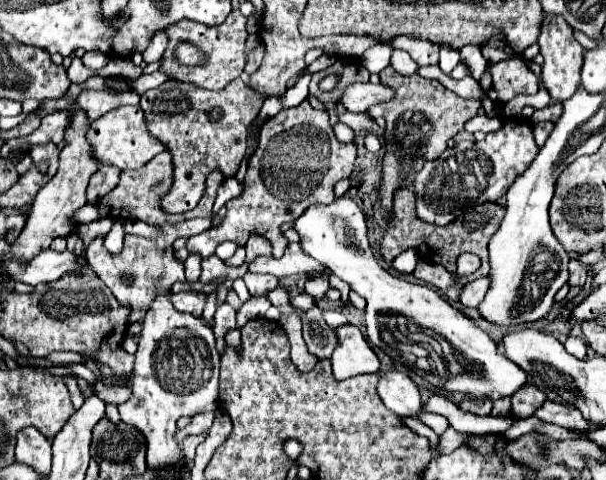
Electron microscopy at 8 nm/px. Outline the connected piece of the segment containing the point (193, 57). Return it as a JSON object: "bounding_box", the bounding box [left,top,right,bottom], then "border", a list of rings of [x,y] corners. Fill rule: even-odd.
{"bounding_box":[177,42,203,66],"border":[[[187,42],[179,44],[177,56],[179,56],[179,62],[181,64],[187,64],[187,66],[195,66],[195,64],[201,64],[203,62],[203,54],[195,46],[191,46]]]}

